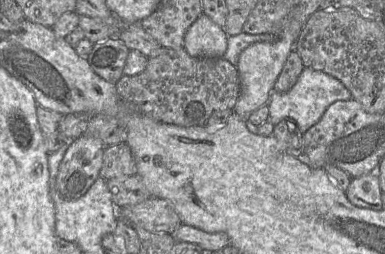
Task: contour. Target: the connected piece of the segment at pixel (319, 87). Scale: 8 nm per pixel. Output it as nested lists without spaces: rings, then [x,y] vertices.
[[[304,67],[296,84],[287,92],[273,91],[266,105],[269,106],[269,117],[273,125],[287,119],[292,119],[304,134],[323,116],[326,109],[336,101],[353,98],[351,92],[337,78],[309,67]]]

